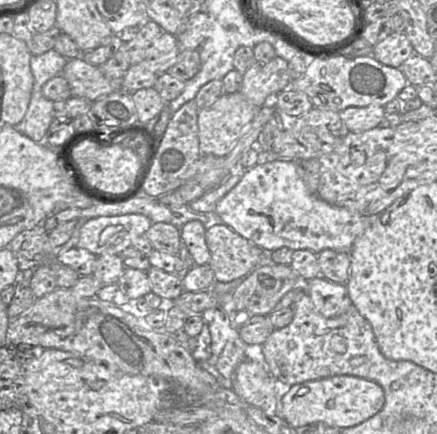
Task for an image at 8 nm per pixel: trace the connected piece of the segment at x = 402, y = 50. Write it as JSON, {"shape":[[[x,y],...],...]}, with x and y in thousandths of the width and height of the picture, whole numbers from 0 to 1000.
{"shape":[[[897,76],[851,113],[851,131],[876,150],[915,157],[947,122],[924,76]]]}

